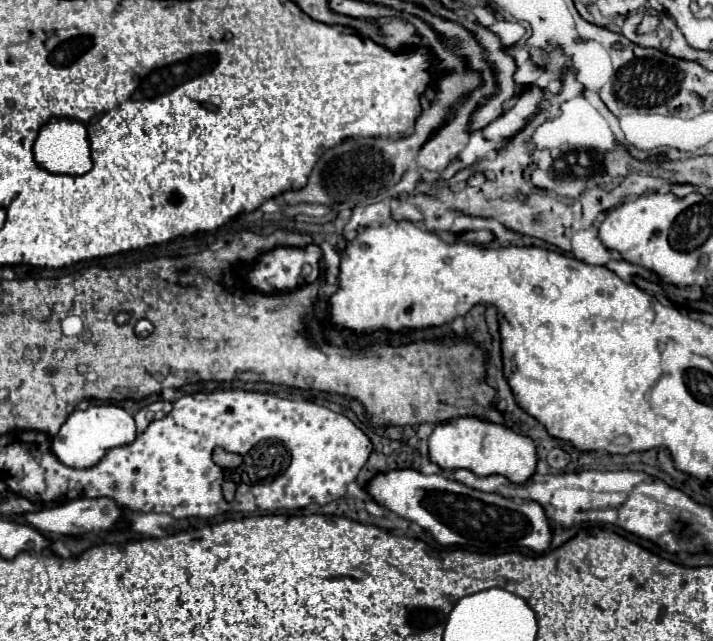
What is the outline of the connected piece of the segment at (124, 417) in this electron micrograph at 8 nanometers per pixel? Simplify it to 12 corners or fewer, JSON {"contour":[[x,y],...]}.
{"contour":[[116,404],[74,410],[54,436],[56,458],[90,468],[136,438]]}

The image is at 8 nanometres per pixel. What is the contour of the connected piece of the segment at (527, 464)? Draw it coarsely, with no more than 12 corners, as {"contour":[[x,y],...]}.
{"contour":[[480,418],[436,424],[429,459],[444,470],[526,482],[532,440]]}

